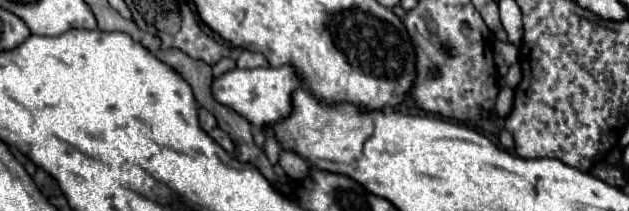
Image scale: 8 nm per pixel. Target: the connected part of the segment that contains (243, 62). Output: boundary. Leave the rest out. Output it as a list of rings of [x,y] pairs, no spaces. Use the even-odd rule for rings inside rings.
[[[242,51],[238,57],[238,67],[240,69],[258,69],[258,67],[268,67],[268,61],[262,53],[252,53],[252,51]]]

